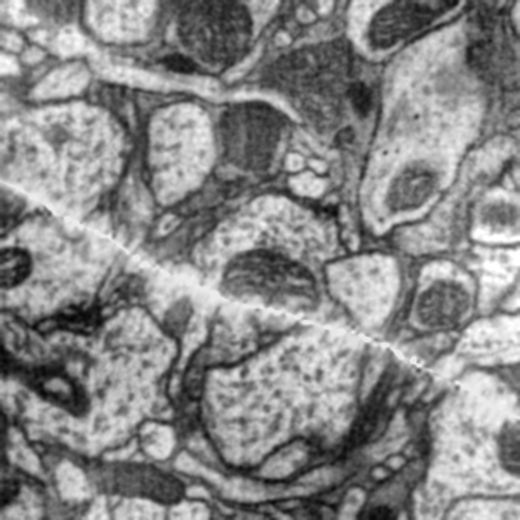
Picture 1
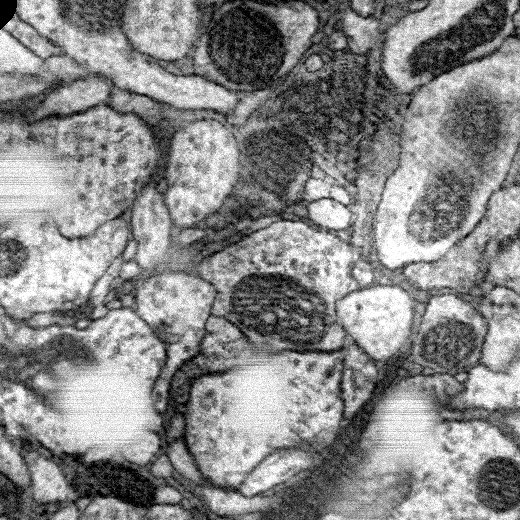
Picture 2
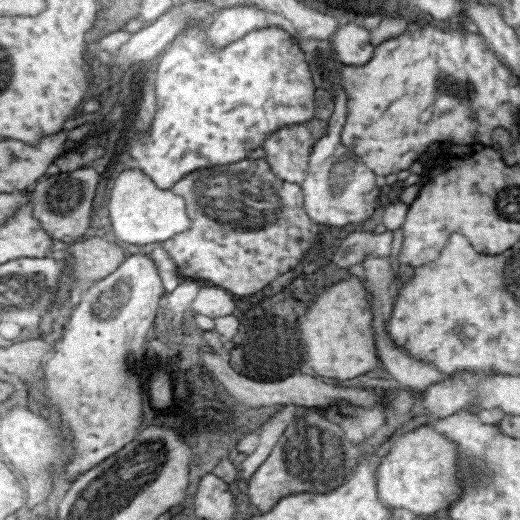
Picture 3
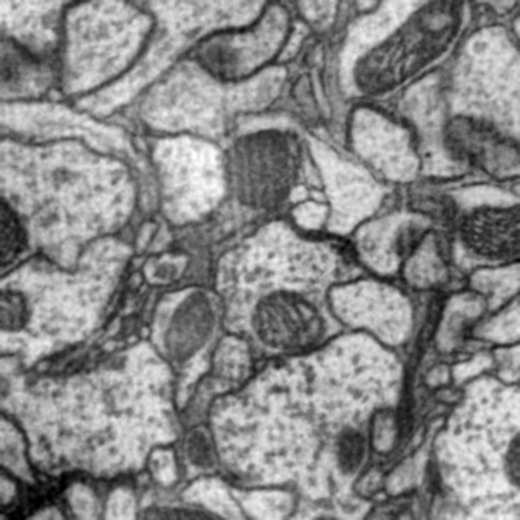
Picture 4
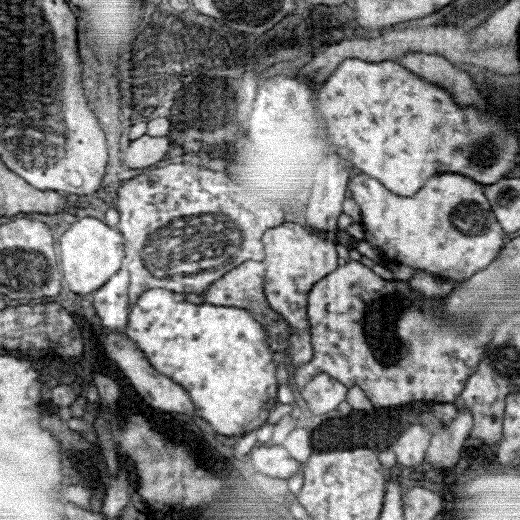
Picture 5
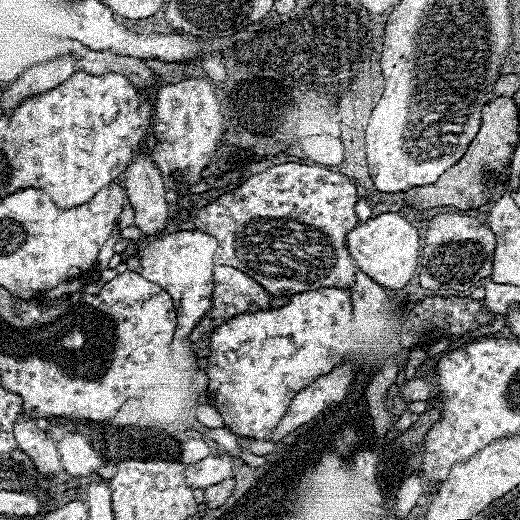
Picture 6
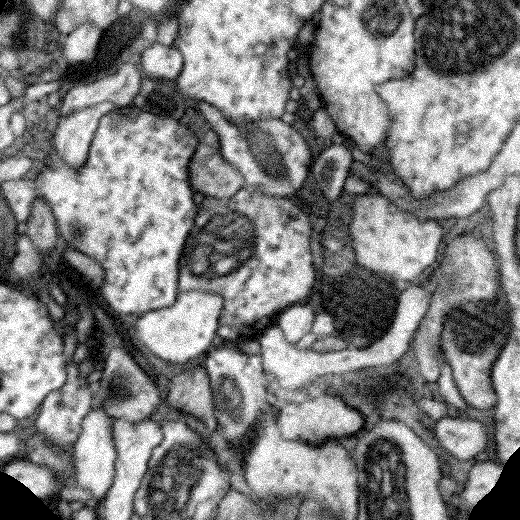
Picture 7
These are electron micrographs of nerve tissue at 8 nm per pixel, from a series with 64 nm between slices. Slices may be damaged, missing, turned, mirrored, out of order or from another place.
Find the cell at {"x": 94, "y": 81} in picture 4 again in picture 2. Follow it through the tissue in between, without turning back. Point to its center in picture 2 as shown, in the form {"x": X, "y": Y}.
{"x": 162, "y": 18}

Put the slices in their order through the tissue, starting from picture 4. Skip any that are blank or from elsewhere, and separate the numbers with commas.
4, 7, 3, 1, 2, 6, 5

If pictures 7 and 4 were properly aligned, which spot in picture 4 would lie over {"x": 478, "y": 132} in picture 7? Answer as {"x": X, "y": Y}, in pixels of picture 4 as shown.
{"x": 55, "y": 166}

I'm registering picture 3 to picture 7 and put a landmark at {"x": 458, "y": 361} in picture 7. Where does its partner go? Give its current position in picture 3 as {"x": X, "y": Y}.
{"x": 276, "y": 459}

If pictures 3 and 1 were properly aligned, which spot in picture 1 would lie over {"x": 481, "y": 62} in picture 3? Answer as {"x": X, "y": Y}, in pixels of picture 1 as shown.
{"x": 31, "y": 411}

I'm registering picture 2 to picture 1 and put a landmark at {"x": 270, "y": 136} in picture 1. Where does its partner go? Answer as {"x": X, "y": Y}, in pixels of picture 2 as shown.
{"x": 293, "y": 161}

